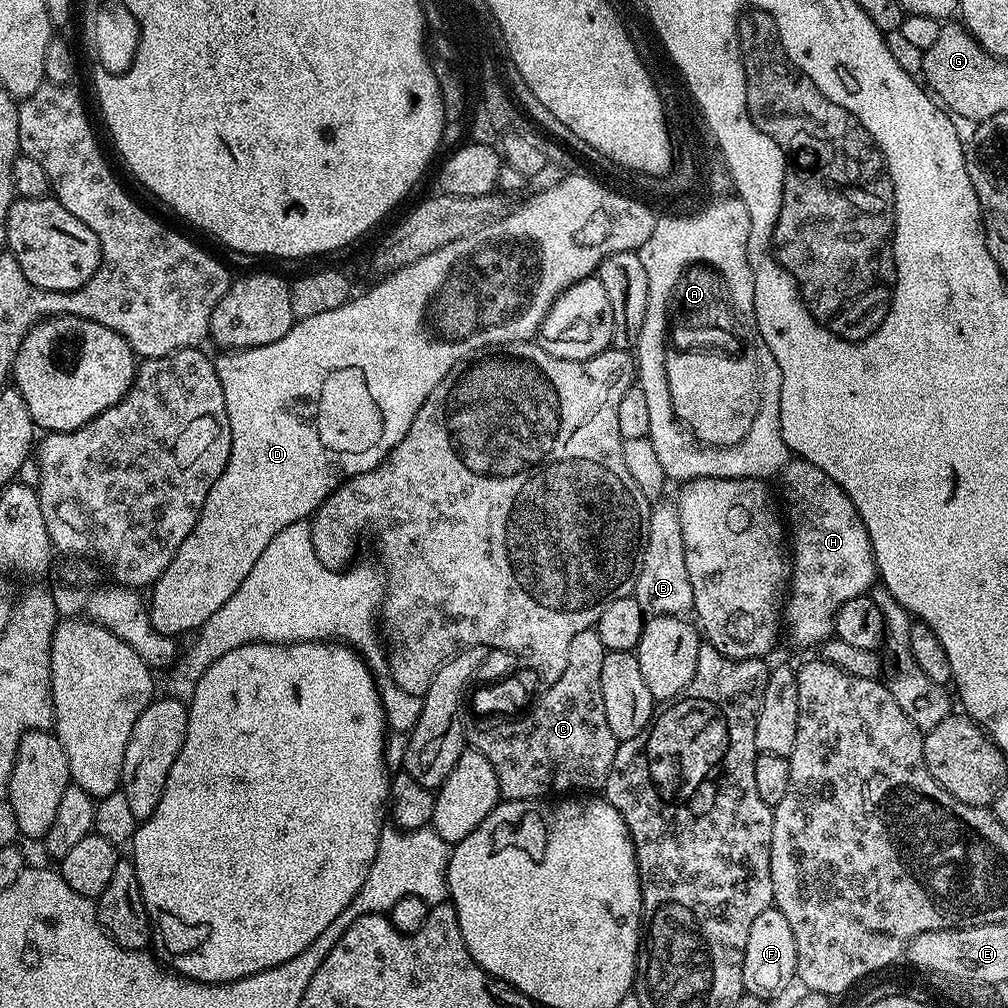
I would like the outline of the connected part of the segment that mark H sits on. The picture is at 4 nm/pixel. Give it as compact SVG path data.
M799 458L789 459L784 468L778 474L778 481L780 480L780 492L784 495L784 508L786 513L786 528L790 533L790 595L787 597L784 611L782 613L783 623L786 625L786 636L793 640L800 648L812 648L815 649L820 646L833 635L836 626L836 615L838 610L846 602L850 602L850 598L858 598L865 595L869 591L868 587L873 583L874 585L878 580L878 573L876 570L876 559L872 553L872 547L870 546L870 538L866 534L866 526L862 522L862 518L858 514L858 510L854 510L854 504L848 500L848 495L834 482L834 478L825 476L822 470L818 470L818 466L814 466L810 462Z

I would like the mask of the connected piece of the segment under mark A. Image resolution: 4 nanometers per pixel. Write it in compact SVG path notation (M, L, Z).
M704 260L694 262L682 268L666 292L662 358L670 364L680 356L750 356L744 350L758 350L764 343L754 308L744 308L744 296L732 296L736 292L730 292L730 282L720 268L702 266Z

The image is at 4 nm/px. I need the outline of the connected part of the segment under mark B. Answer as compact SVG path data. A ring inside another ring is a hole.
M657 503L649 511L644 557L634 593L645 617L684 616L693 611L694 590L690 586L690 574L686 574L686 554L682 542L680 510L675 503L664 503Z

